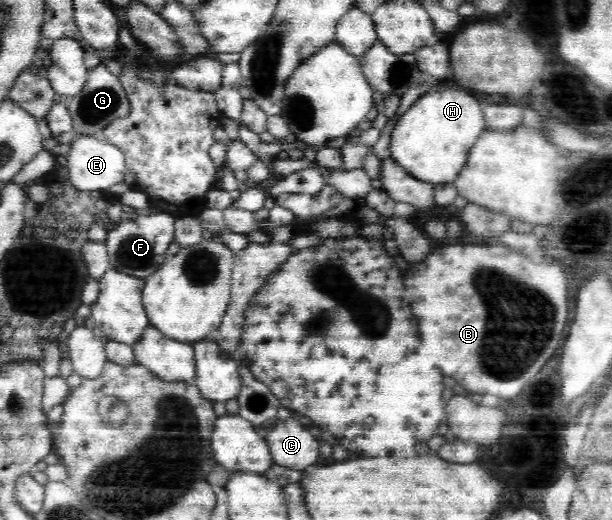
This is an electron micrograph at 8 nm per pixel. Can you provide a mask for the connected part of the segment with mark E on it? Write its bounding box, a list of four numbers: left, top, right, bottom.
[66,134,126,191]

